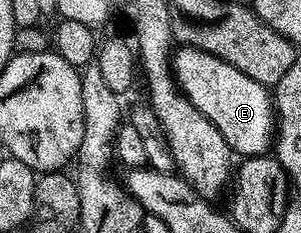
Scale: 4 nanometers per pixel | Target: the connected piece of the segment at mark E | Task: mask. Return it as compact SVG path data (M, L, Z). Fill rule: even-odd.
M184 45L172 52L171 70L189 103L213 122L238 156L263 155L274 146L275 103L270 88L251 81L247 73L239 73L235 65L227 65L227 61L219 61L219 57Z

